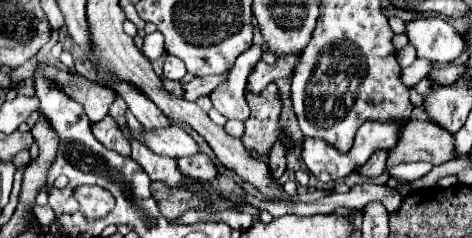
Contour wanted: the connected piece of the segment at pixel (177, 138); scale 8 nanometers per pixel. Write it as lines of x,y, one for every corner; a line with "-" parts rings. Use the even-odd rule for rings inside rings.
171,124
169,128
159,128
155,132
143,132
143,136
135,136
131,128
121,128
127,140
141,140
145,142
155,154
179,158
179,156
195,156
199,152
199,146
195,140
177,124

